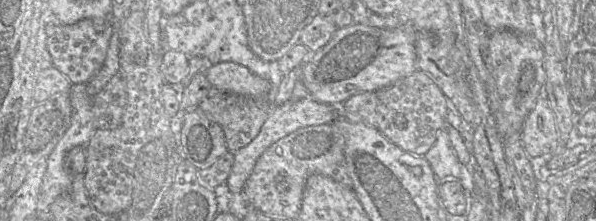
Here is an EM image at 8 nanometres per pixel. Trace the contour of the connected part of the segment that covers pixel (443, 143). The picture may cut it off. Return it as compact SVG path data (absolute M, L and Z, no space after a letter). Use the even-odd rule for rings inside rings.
M441 129L437 133L436 141L430 150L423 156L431 165L437 179L440 182L459 181L468 191L473 193L474 186L474 165L471 160L470 164L463 164L453 150L449 139L449 133L445 129Z

